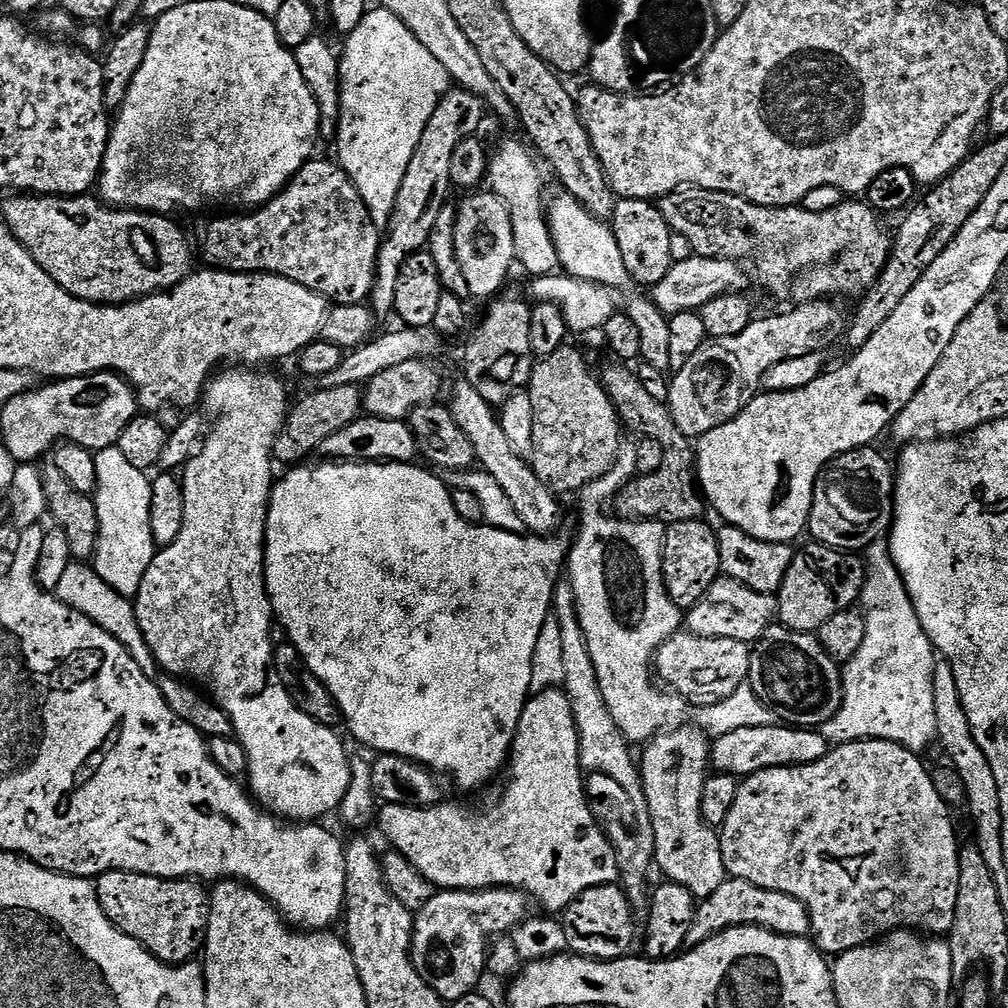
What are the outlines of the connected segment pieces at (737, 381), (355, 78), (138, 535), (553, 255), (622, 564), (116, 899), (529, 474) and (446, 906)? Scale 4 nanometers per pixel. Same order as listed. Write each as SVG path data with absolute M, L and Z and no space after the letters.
M831 299L810 300L797 303L797 308L792 308L789 312L780 312L777 316L764 316L753 319L742 334L734 334L730 338L709 338L686 362L686 366L675 369L672 385L668 388L666 403L670 414L674 418L674 426L682 430L689 438L699 438L705 436L710 430L730 422L737 414L750 403L751 400L761 391L765 374L774 366L786 363L787 360L804 360L807 356L827 353L827 348L845 335L846 318L844 312L838 305L832 304Z
M369 7L345 40L339 57L340 129L336 132L335 155L362 194L372 221L384 226L392 219L406 166L410 166L410 158L422 142L430 114L450 90L450 77L446 66L389 8Z
M118 446L99 449L95 457L98 482L93 500L98 514L99 536L92 566L107 584L121 595L132 598L158 551L153 542L153 531L150 530L151 479L131 466Z
M508 140L500 148L500 153L490 160L490 188L506 202L512 215L514 226L514 246L519 267L529 272L529 277L547 276L557 271L560 259L548 229L546 200L544 204L544 180L540 177L540 168L536 165L537 157L531 156L527 143L519 144Z
M632 450L621 451L620 457L606 475L593 484L580 489L580 533L576 545L571 545L566 557L566 576L572 582L576 613L586 634L586 646L590 646L590 658L594 658L595 673L598 675L599 689L606 701L607 709L614 722L630 744L645 744L663 732L687 727L692 721L707 733L709 739L722 737L736 730L753 729L754 726L770 726L777 723L776 715L754 694L752 685L743 684L718 704L694 709L683 696L667 692L661 687L650 684L650 674L657 652L675 632L682 628L682 609L668 597L664 585L664 533L665 525L659 522L637 522L622 520L615 514L607 516L604 507L611 505L621 488L637 475L636 453Z
M103 872L95 877L94 883L98 902L108 921L130 938L137 940L147 952L157 956L163 964L187 964L201 955L204 939L208 936L212 909L209 889L203 883L192 878L167 880L137 872Z
M461 379L460 385L452 392L452 401L450 407L452 409L452 417L454 422L458 422L458 426L462 426L462 432L466 434L466 438L470 438L470 442L474 442L474 452L476 461L483 471L490 474L490 478L494 478L494 482L498 482L498 486L502 486L502 490L506 490L506 498L510 498L510 502L514 505L514 510L518 510L518 514L522 517L525 529L533 536L551 536L557 531L556 527L560 524L560 504L557 493L551 488L546 487L542 482L542 478L538 478L538 474L532 469L531 463L524 459L516 452L514 446L510 444L506 433L500 425L500 418L497 409L492 404L482 398L478 394L478 390L471 385L470 381Z
M443 889L437 891L431 900L426 902L426 906L414 914L412 930L412 963L416 968L423 969L425 967L428 950L434 950L437 946L453 945L452 950L455 954L450 962L440 952L432 952L428 956L430 968L436 974L434 977L430 976L428 980L433 993L448 1004L473 995L477 991L476 986L482 976L485 977L492 939L507 935L516 929L519 924L523 924L530 914L528 904L530 905L529 897L520 889Z

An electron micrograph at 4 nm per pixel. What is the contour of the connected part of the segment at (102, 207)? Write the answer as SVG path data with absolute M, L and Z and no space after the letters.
M12 194L9 200L4 204L2 218L7 222L8 229L14 233L16 240L24 248L28 249L29 254L72 296L79 300L89 300L91 304L127 304L129 300L138 300L141 296L153 296L156 292L163 292L169 288L175 288L193 271L192 248L188 245L188 236L175 224L175 219L169 218L164 214L153 214L151 212L138 212L126 208L113 208L104 203L103 199L97 198L92 194L82 196L42 196L39 194Z

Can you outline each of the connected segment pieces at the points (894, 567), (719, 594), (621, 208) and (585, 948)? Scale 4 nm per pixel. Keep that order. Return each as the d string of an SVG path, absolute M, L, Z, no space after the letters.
M877 542L867 549L866 552L866 575L864 578L864 588L860 592L859 603L862 605L862 611L866 618L866 642L862 642L862 650L858 650L858 654L854 654L854 658L848 664L843 665L842 675L844 678L844 701L838 710L838 714L834 714L834 718L830 718L830 722L826 722L822 729L825 738L833 745L849 744L855 740L889 740L895 744L901 744L902 747L910 749L917 754L924 754L931 744L937 739L936 720L935 720L935 698L934 698L934 680L935 668L938 661L937 653L934 651L930 638L926 634L926 630L922 630L922 622L918 618L918 614L912 605L910 594L904 585L904 578L900 573L898 564L893 560L893 549L884 542Z
M721 575L707 594L687 609L686 628L702 638L732 638L752 646L768 633L777 616L778 600L775 595L767 596L758 590L750 590L750 586L742 586L742 582Z
M617 199L610 217L612 233L622 250L622 262L637 285L651 286L662 282L671 270L671 240L674 233L669 228L666 218L662 218L659 207L650 200Z
M603 884L584 891L578 899L565 909L562 923L565 928L568 950L573 955L590 957L592 960L617 960L627 955L633 948L634 940L634 906L629 902L627 893L618 884Z

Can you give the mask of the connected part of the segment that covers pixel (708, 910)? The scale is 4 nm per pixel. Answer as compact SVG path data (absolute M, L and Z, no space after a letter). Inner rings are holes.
M729 878L722 882L722 886L718 886L718 890L714 890L714 894L697 903L690 934L686 934L686 945L688 948L697 948L716 933L731 928L765 928L783 936L807 937L811 933L812 923L806 906L798 902L798 898L778 890L754 886L754 882Z

